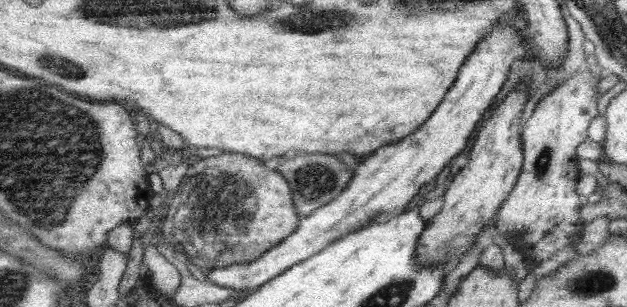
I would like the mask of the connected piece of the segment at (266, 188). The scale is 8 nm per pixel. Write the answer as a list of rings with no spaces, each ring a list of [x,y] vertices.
[[[224,151],[218,156],[195,162],[176,191],[163,193],[157,221],[175,249],[189,255],[189,261],[203,271],[211,271],[255,261],[293,235],[302,222],[293,193],[290,181],[279,170],[265,165],[264,160],[246,153]]]

